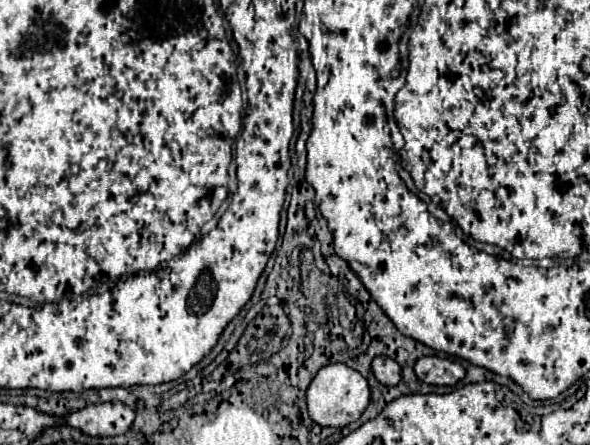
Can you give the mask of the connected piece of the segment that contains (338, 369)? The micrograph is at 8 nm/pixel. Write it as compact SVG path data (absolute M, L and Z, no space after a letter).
M332 363L322 367L316 377L312 379L308 391L306 391L306 401L308 401L308 413L312 421L316 421L322 427L336 427L342 429L348 423L360 419L364 409L370 403L370 387L368 381L354 369L350 369L344 363Z

